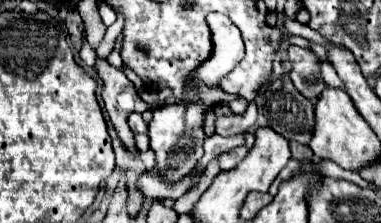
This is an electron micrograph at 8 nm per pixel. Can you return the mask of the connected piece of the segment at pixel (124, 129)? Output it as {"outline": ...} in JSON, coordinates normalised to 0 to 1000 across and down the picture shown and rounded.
{"outline":[[[257,260],[252,269],[252,323],[268,350],[273,386],[268,386],[268,448],[273,448],[273,484],[315,610],[315,628],[325,637],[325,655],[362,700],[357,673],[357,628],[346,583],[336,574],[336,511],[341,502],[378,502],[386,484],[396,493],[394,466],[383,466],[362,422],[352,377],[325,341],[320,314],[299,305],[294,287],[283,287],[283,269]]]}

